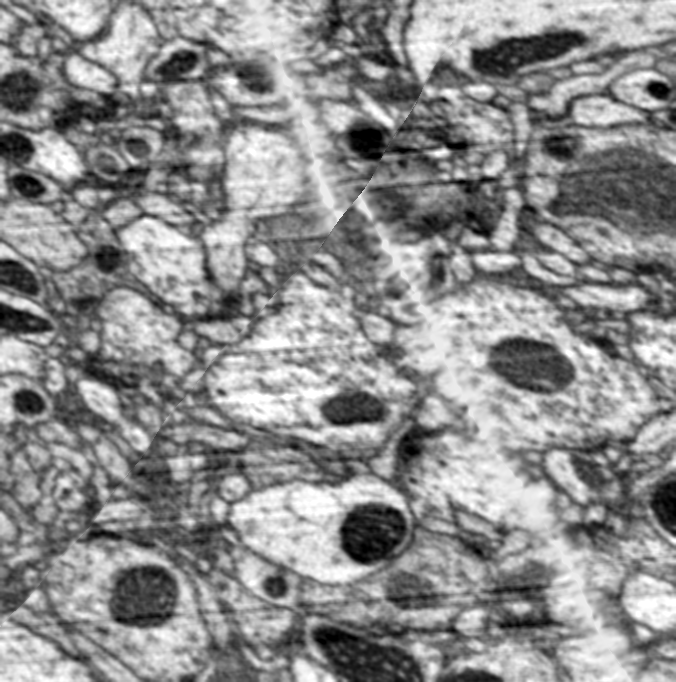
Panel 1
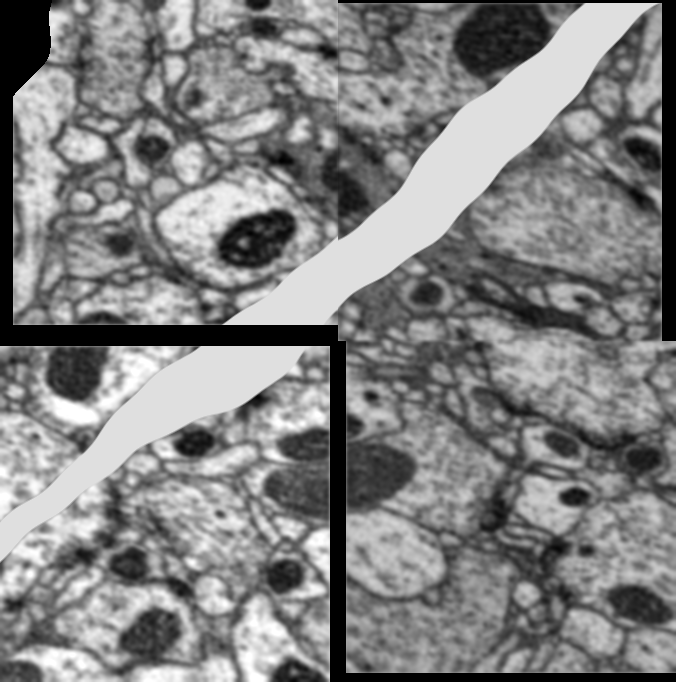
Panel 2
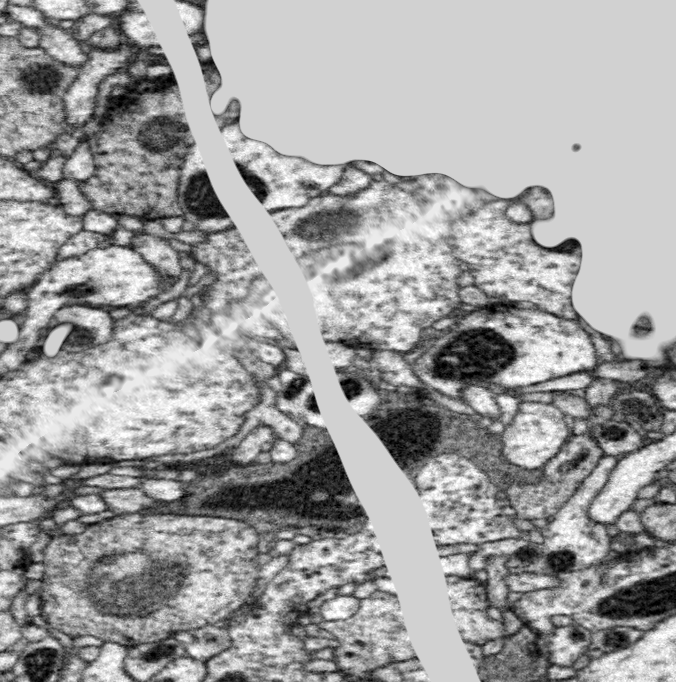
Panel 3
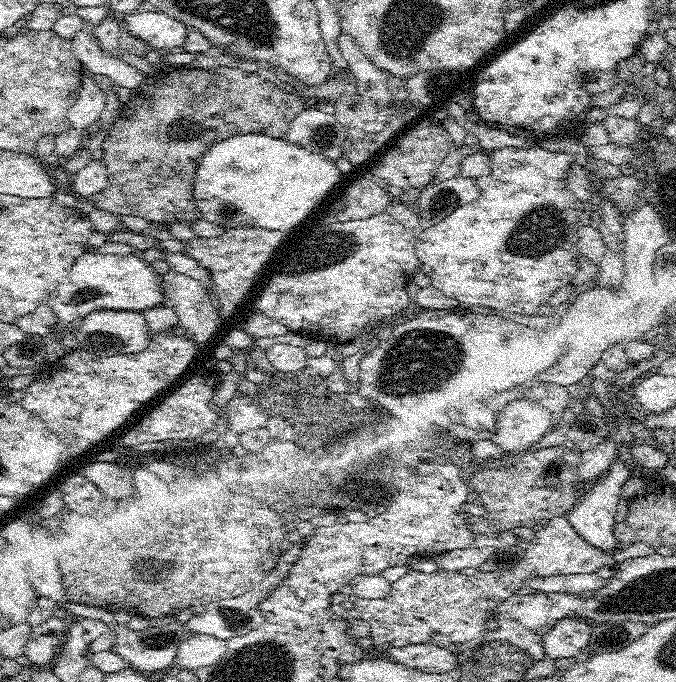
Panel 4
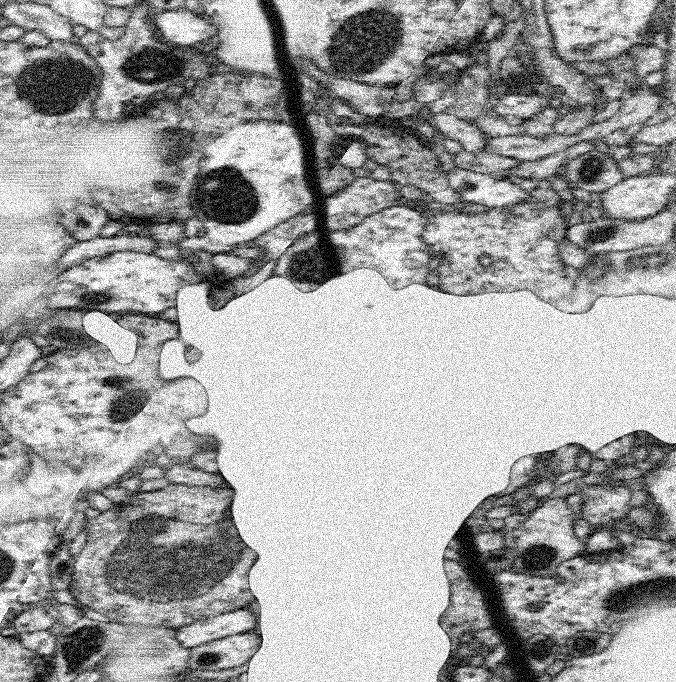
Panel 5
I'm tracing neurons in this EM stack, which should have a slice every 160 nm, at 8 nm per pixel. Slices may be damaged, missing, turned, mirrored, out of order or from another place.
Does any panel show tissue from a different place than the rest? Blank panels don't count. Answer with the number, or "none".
none

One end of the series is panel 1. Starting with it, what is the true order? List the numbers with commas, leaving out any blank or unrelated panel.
1, 5, 3, 4, 2

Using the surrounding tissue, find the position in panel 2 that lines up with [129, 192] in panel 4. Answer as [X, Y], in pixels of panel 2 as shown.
[500, 579]

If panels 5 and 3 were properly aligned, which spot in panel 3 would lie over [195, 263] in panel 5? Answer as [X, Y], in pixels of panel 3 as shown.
[180, 261]

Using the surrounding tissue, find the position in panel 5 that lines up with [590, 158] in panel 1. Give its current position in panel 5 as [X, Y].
[229, 572]

